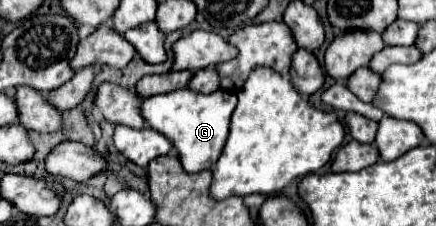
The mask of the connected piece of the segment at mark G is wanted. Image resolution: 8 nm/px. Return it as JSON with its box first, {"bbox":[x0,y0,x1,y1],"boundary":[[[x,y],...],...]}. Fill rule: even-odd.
{"bbox":[141,89,237,173],"boundary":[[[177,89],[165,95],[153,95],[143,99],[141,115],[149,123],[149,129],[159,131],[161,135],[169,137],[173,147],[179,153],[181,167],[187,173],[199,173],[203,169],[211,169],[221,155],[221,149],[227,141],[229,133],[229,119],[237,105],[237,95],[229,91],[215,91],[209,95],[195,93],[191,89]]]}

